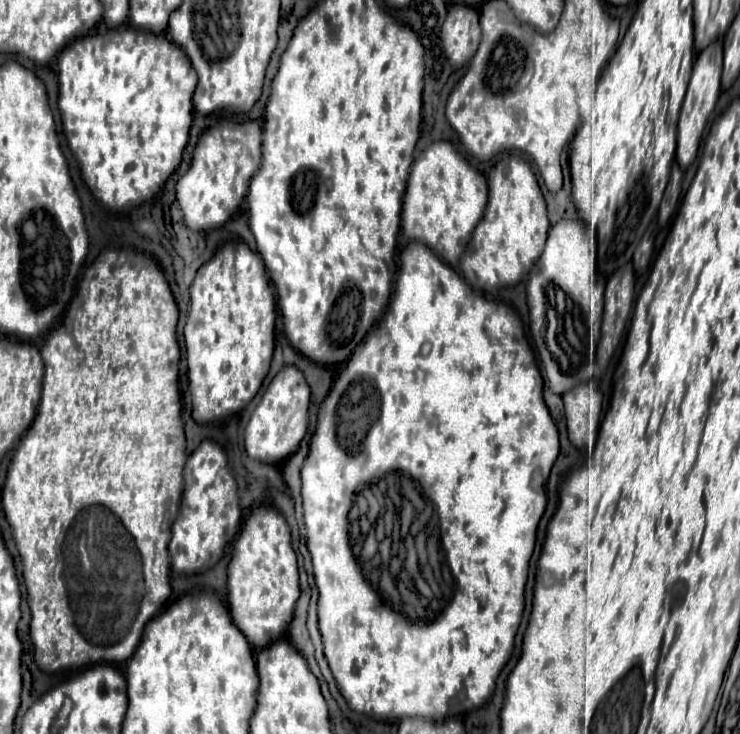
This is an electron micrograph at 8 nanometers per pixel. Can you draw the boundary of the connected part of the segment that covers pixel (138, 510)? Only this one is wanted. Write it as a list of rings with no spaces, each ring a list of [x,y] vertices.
[[[108,249],[86,271],[84,281],[80,283],[78,297],[72,301],[72,311],[66,315],[64,323],[46,337],[46,343],[42,345],[42,359],[46,367],[42,401],[32,427],[18,443],[12,465],[8,467],[2,505],[22,559],[22,577],[26,583],[28,605],[32,611],[30,637],[34,643],[34,659],[36,665],[46,673],[56,673],[62,669],[76,671],[100,663],[124,663],[126,659],[130,659],[130,655],[134,655],[134,647],[138,647],[138,639],[142,639],[146,623],[166,605],[172,593],[168,543],[170,529],[178,515],[178,503],[184,491],[182,469],[186,463],[186,437],[180,419],[182,405],[178,393],[180,347],[176,341],[176,323],[178,307],[158,263],[140,253]]]

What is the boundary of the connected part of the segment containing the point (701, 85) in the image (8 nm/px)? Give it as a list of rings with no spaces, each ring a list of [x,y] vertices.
[[[714,41],[710,47],[706,47],[696,63],[694,63],[694,71],[692,71],[692,79],[688,85],[688,93],[680,111],[680,121],[678,121],[678,149],[676,149],[676,161],[682,169],[688,169],[700,149],[700,141],[704,135],[704,129],[708,125],[708,119],[716,107],[718,95],[720,95],[720,73],[722,73],[722,41]]]

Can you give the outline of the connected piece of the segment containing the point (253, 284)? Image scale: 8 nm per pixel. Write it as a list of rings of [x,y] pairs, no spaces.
[[[244,241],[226,243],[216,255],[206,261],[190,289],[190,313],[184,327],[186,361],[188,361],[188,387],[192,395],[192,417],[196,423],[214,423],[240,413],[262,387],[270,369],[274,351],[274,321],[276,303],[268,283],[264,263],[256,251]]]

